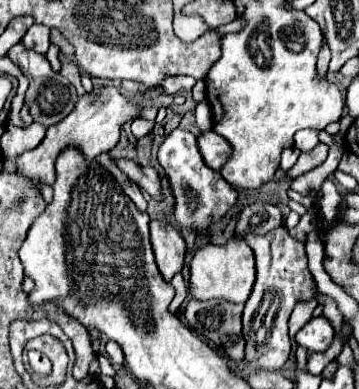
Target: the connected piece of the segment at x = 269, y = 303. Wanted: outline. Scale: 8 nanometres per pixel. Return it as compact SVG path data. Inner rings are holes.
M277 227L275 231L263 237L251 233L245 233L241 237L253 249L257 269L257 279L243 311L243 335L247 341L245 361L261 365L265 369L279 369L281 365L285 365L291 353L287 325L291 311L297 305L297 301L309 301L315 297L315 281L307 269L305 243L293 239L285 227Z

